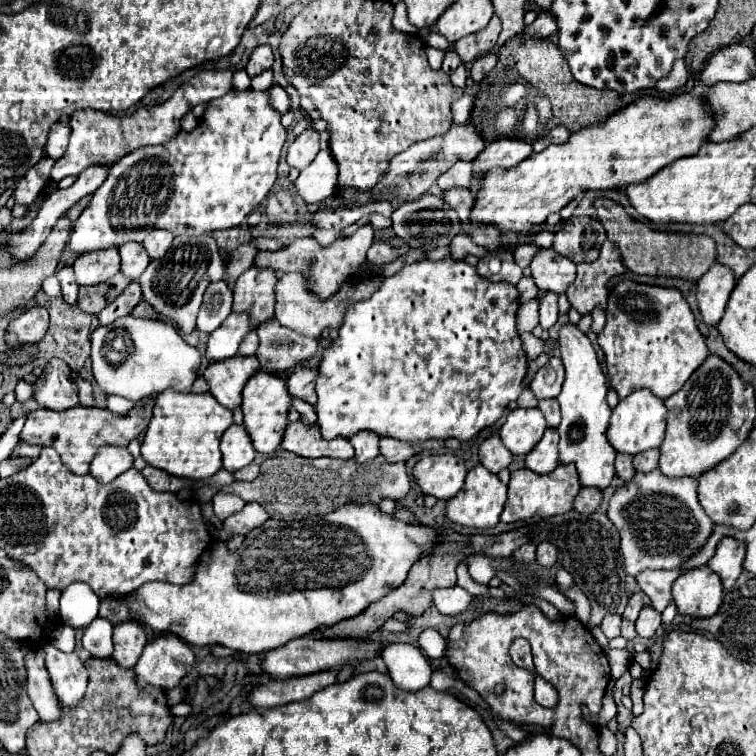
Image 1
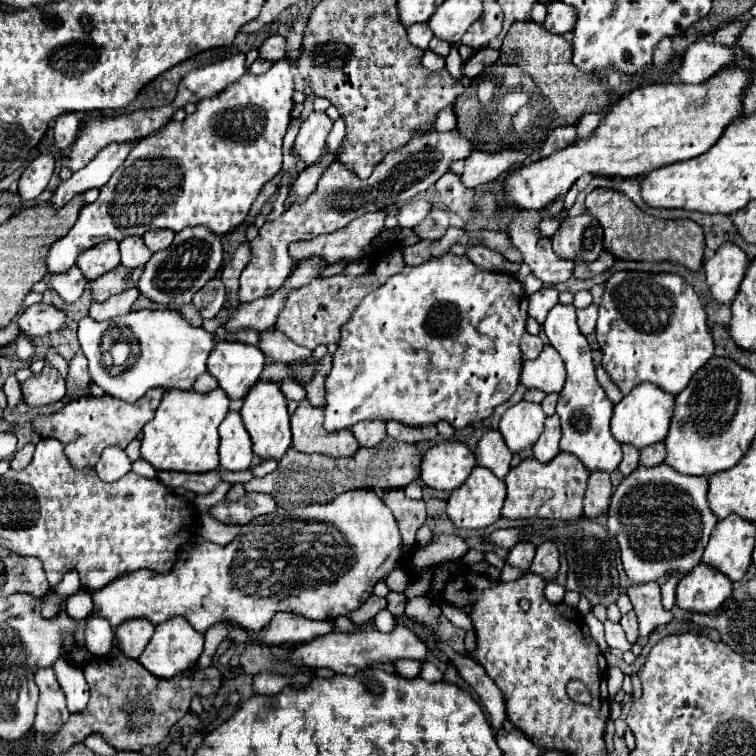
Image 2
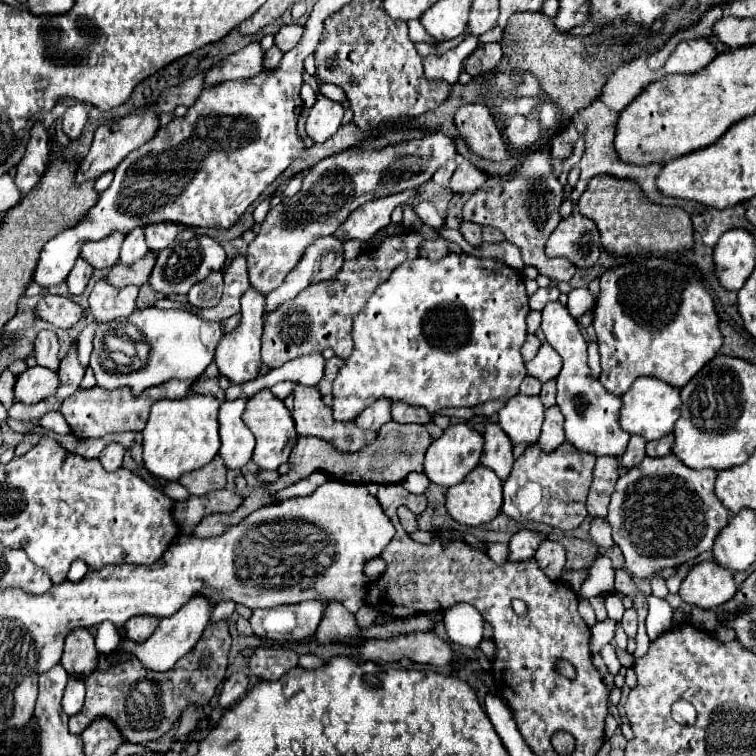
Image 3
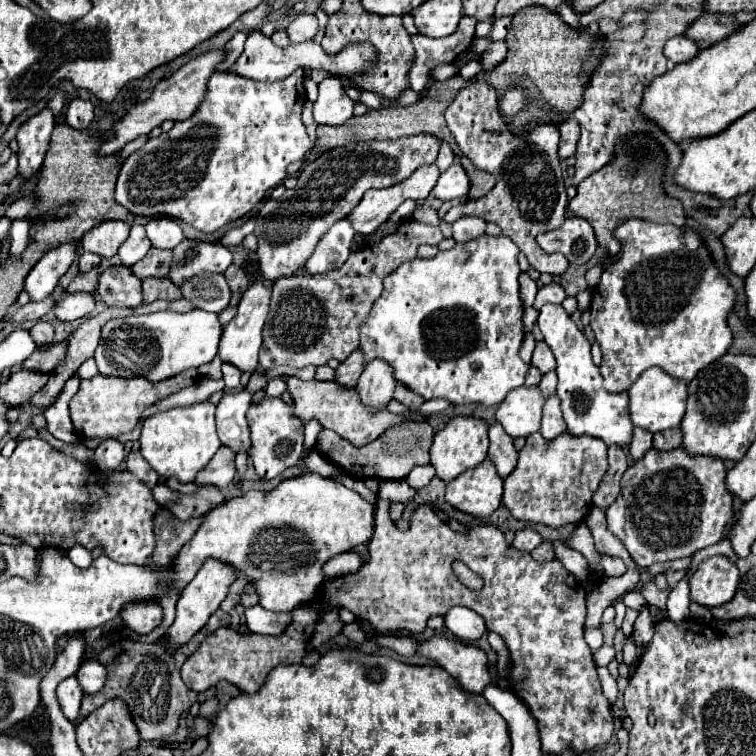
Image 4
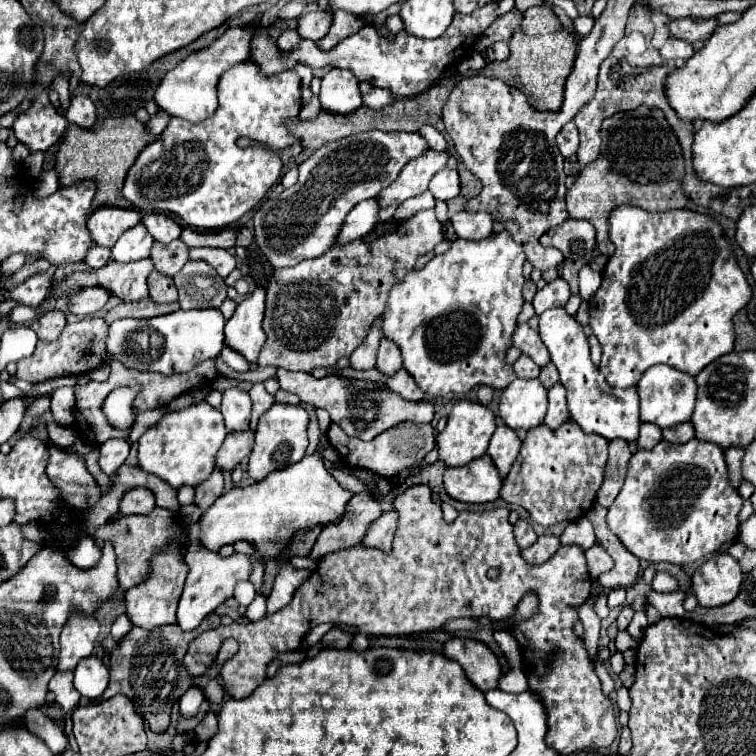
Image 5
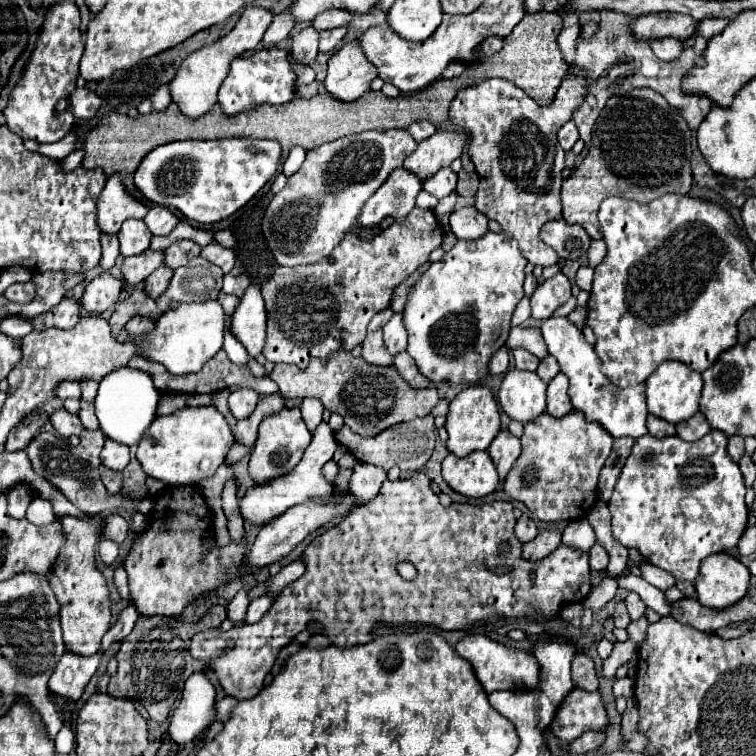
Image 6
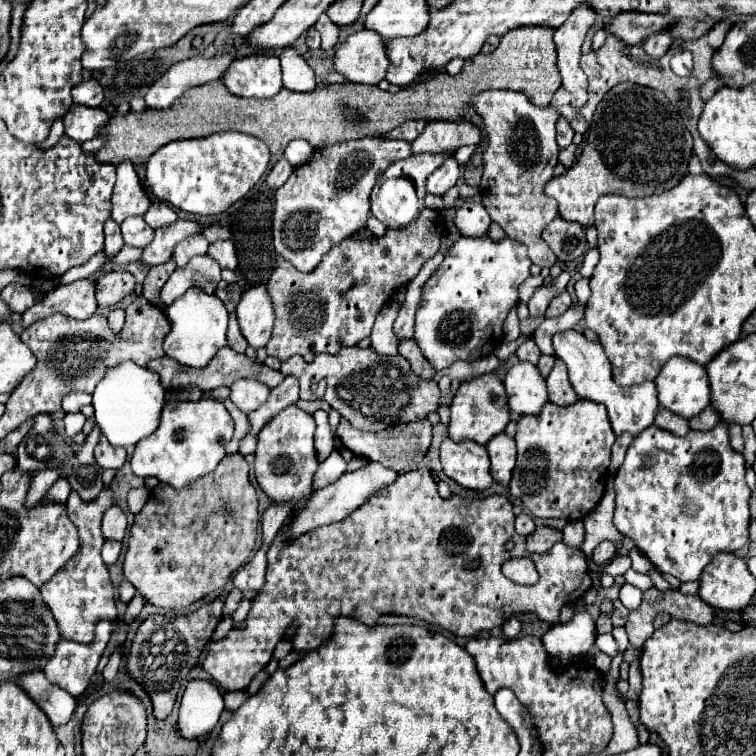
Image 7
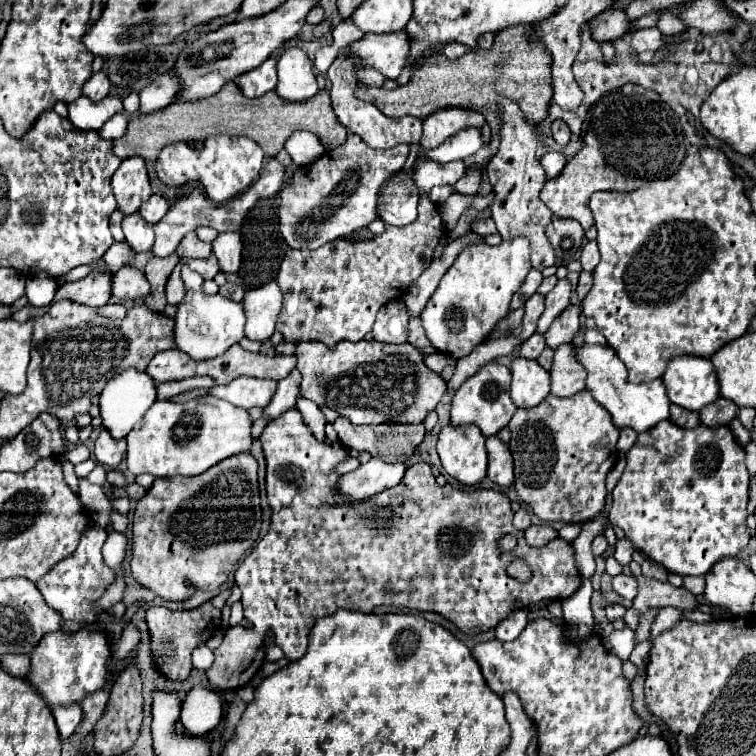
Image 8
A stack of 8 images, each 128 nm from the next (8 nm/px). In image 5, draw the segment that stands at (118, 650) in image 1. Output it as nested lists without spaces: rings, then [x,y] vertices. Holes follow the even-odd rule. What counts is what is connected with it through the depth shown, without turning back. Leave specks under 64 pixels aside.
[[[174,546],[156,554],[152,560],[152,576],[144,584],[134,586],[124,594],[126,616],[130,618],[130,622],[144,630],[154,630],[164,624],[176,624],[176,606],[182,594],[186,574],[188,566],[184,566],[184,562],[180,560],[180,552]]]

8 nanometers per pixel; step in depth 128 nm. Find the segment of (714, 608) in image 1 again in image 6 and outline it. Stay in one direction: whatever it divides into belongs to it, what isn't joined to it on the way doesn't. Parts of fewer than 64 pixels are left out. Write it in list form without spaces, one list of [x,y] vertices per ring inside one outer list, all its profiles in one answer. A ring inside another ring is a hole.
[[[712,554],[694,580],[696,600],[708,608],[728,608],[742,600],[750,586],[750,570],[730,554]]]

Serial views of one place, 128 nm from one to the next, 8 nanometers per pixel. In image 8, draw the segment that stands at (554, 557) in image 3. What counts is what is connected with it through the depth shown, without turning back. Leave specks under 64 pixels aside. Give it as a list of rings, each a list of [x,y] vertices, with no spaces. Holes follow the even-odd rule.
[[[530,526],[524,534],[530,546],[546,546],[550,540],[558,538],[558,532],[552,526]]]

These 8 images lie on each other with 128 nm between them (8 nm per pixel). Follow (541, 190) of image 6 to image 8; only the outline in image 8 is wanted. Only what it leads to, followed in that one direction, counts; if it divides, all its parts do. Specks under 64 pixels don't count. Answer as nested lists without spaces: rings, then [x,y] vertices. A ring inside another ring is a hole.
[[[504,98],[498,102],[498,106],[500,106],[500,122],[502,122],[500,148],[486,166],[486,174],[492,184],[492,194],[494,194],[494,202],[490,206],[492,220],[496,222],[496,228],[504,240],[510,240],[516,236],[528,238],[530,248],[532,248],[530,252],[532,268],[544,270],[546,266],[554,264],[556,256],[548,238],[544,236],[544,228],[550,224],[552,212],[538,198],[542,186],[548,180],[540,164],[540,154],[538,154],[540,150],[538,126],[524,118],[520,106],[514,100]]]

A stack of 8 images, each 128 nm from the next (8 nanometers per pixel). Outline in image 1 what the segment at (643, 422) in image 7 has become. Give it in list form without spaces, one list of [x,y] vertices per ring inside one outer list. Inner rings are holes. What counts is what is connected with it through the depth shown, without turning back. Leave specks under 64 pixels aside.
[[[566,324],[560,328],[558,340],[562,362],[566,366],[566,380],[562,384],[562,392],[558,394],[558,402],[562,408],[562,422],[558,428],[560,446],[558,446],[558,462],[560,464],[576,464],[580,484],[584,488],[604,490],[610,486],[614,478],[614,458],[616,450],[606,440],[606,428],[610,420],[610,406],[606,402],[606,378],[598,364],[596,352],[574,324]]]

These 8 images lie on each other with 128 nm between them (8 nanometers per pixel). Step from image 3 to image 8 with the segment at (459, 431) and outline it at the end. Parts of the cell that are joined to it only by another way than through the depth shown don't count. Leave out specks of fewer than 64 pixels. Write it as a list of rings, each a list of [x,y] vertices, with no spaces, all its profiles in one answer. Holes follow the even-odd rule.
[[[490,362],[490,364],[482,366],[454,394],[452,410],[450,410],[452,426],[474,424],[474,426],[478,426],[482,430],[482,434],[486,438],[498,434],[502,428],[508,426],[512,414],[516,412],[516,404],[510,400],[508,390],[510,390],[510,370],[506,366],[500,366],[496,362]]]

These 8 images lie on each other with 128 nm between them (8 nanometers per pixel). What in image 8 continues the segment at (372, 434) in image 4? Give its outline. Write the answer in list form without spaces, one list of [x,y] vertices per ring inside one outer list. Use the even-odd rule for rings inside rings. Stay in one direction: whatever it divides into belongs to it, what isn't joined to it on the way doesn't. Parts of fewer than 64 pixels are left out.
[[[360,340],[360,342],[340,342],[334,350],[326,348],[320,342],[302,342],[296,346],[296,368],[304,376],[302,380],[302,398],[316,402],[318,406],[334,408],[340,416],[346,416],[352,424],[420,424],[424,422],[426,414],[432,412],[442,394],[446,392],[446,382],[442,376],[432,372],[420,352],[408,342],[404,344],[382,344],[376,340]]]

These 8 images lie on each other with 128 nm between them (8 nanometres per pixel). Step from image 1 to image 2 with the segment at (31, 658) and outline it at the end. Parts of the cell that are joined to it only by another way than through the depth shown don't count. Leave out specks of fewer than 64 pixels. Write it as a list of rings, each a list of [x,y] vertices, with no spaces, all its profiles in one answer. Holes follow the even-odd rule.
[[[40,668],[34,674],[36,686],[40,690],[38,698],[38,714],[34,722],[34,730],[46,736],[52,736],[70,716],[64,700],[64,692],[56,682],[52,668]]]

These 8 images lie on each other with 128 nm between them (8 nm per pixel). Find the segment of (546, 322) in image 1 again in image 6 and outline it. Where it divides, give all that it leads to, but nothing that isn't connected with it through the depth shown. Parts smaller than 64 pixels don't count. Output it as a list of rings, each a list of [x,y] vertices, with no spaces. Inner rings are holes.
[[[558,272],[554,278],[544,280],[536,292],[532,294],[532,316],[538,320],[550,318],[560,304],[564,304],[570,298],[570,280]]]

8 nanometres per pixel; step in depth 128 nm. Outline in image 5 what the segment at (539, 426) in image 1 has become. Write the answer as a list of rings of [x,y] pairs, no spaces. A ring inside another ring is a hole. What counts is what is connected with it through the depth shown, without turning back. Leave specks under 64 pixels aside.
[[[516,378],[508,388],[502,390],[498,416],[504,420],[506,426],[512,426],[514,430],[530,430],[542,424],[544,414],[546,388],[540,384],[538,378]]]

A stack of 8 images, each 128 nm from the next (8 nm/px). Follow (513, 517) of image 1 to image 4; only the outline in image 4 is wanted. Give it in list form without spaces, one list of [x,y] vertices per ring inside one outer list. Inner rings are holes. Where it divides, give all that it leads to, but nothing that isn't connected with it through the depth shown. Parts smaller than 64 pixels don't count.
[[[540,432],[530,434],[526,438],[526,446],[520,450],[518,466],[504,480],[504,506],[510,510],[514,518],[524,520],[524,522],[546,524],[552,528],[560,528],[566,524],[580,524],[592,510],[592,496],[602,476],[606,474],[606,468],[608,468],[606,450],[608,448],[602,440],[596,440],[590,436],[570,436],[568,432],[564,432],[556,440],[548,442],[542,438]]]

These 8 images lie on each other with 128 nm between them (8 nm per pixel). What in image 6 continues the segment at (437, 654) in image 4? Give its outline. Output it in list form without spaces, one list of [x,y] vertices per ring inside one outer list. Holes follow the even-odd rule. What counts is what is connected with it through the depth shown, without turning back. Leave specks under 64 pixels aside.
[[[474,634],[474,636],[464,636],[454,650],[466,658],[472,668],[474,674],[478,678],[478,682],[484,686],[484,690],[490,694],[494,690],[522,690],[522,688],[536,688],[538,686],[538,672],[540,666],[536,662],[536,658],[528,652],[520,652],[520,650],[512,650],[504,644],[498,644],[482,634]]]

